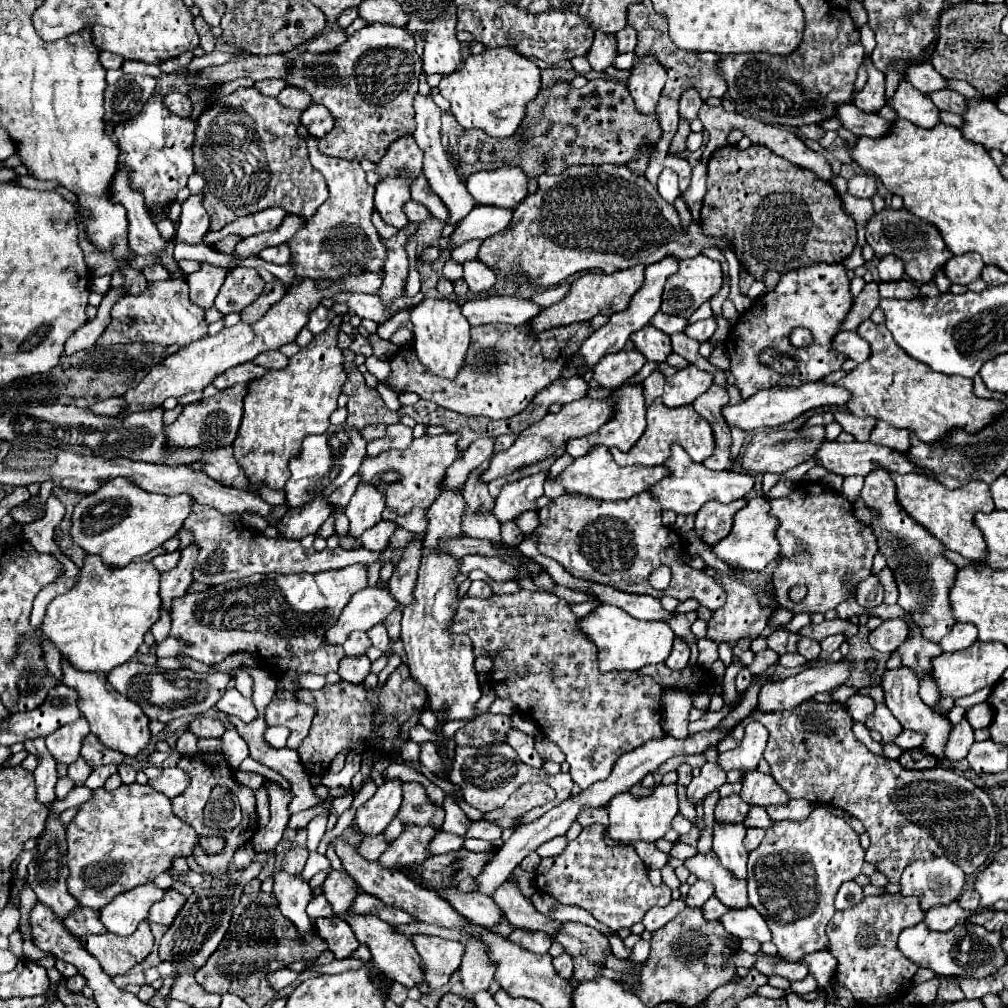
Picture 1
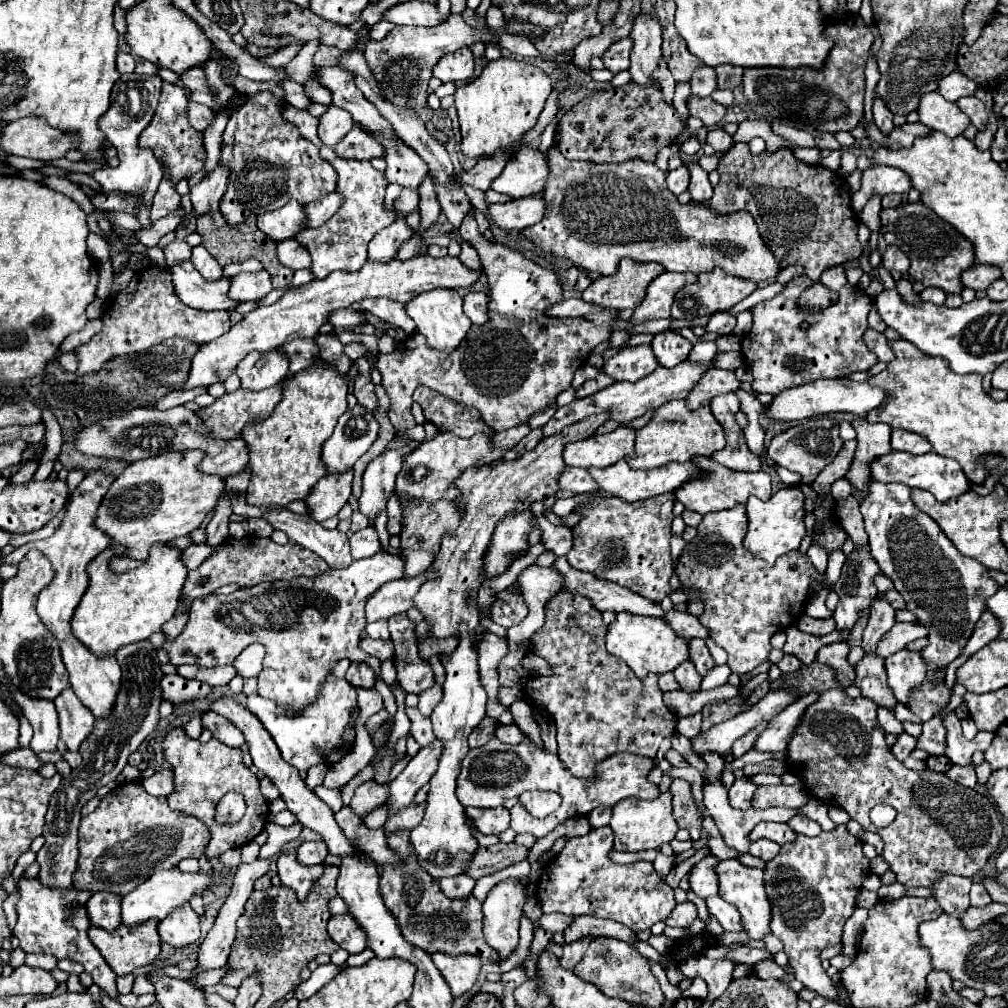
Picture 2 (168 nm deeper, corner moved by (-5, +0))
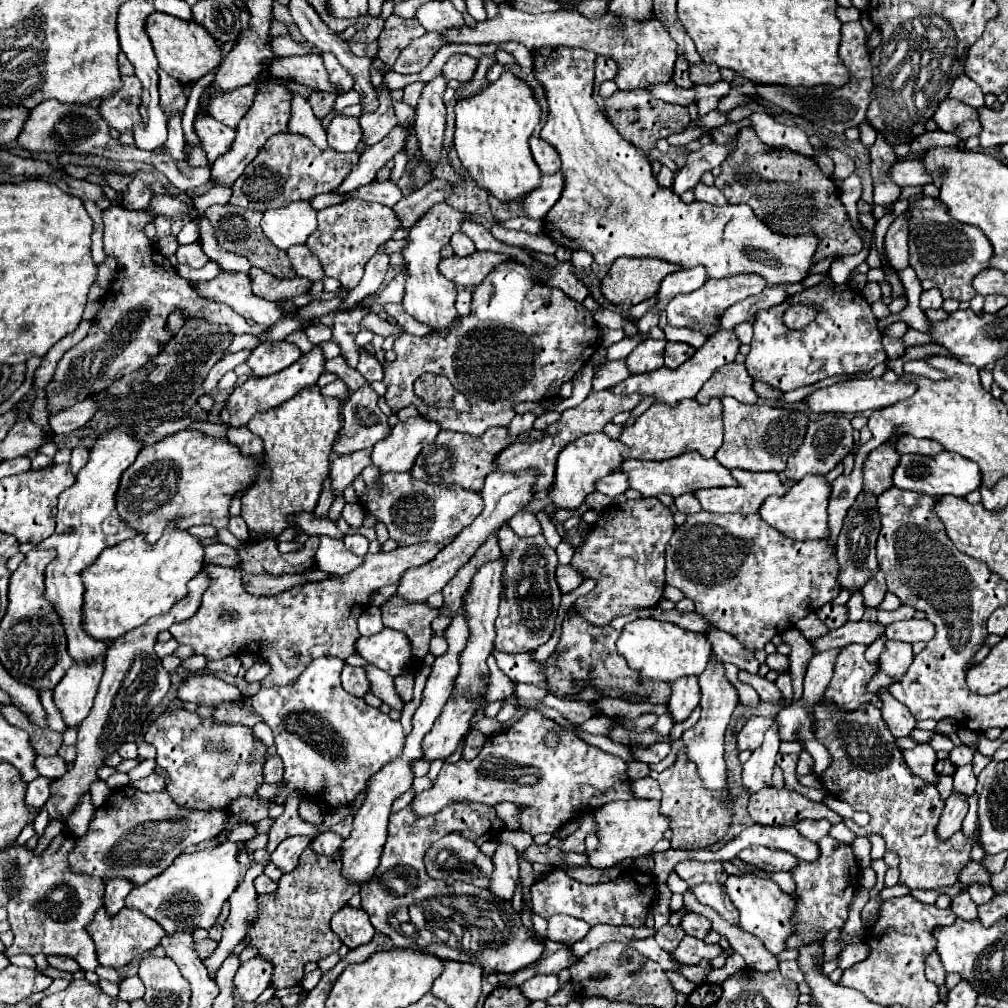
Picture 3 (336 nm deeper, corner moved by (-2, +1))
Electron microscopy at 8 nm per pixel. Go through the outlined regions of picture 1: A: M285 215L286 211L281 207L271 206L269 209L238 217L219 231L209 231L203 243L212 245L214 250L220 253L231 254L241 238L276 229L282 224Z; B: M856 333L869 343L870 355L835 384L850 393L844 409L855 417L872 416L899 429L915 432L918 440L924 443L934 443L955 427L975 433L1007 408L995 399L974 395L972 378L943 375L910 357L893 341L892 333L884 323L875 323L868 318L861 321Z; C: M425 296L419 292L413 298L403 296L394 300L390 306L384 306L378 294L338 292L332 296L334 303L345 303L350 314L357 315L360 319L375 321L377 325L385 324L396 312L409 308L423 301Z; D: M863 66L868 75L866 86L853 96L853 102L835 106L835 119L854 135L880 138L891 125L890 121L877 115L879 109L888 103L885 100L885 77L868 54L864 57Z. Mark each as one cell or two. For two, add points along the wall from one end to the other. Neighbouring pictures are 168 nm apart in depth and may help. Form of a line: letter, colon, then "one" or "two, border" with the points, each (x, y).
A: two, border (240, 238), (237, 235), (229, 235), (212, 245)
B: one
C: one
D: two, border (852, 103), (866, 111), (876, 113)

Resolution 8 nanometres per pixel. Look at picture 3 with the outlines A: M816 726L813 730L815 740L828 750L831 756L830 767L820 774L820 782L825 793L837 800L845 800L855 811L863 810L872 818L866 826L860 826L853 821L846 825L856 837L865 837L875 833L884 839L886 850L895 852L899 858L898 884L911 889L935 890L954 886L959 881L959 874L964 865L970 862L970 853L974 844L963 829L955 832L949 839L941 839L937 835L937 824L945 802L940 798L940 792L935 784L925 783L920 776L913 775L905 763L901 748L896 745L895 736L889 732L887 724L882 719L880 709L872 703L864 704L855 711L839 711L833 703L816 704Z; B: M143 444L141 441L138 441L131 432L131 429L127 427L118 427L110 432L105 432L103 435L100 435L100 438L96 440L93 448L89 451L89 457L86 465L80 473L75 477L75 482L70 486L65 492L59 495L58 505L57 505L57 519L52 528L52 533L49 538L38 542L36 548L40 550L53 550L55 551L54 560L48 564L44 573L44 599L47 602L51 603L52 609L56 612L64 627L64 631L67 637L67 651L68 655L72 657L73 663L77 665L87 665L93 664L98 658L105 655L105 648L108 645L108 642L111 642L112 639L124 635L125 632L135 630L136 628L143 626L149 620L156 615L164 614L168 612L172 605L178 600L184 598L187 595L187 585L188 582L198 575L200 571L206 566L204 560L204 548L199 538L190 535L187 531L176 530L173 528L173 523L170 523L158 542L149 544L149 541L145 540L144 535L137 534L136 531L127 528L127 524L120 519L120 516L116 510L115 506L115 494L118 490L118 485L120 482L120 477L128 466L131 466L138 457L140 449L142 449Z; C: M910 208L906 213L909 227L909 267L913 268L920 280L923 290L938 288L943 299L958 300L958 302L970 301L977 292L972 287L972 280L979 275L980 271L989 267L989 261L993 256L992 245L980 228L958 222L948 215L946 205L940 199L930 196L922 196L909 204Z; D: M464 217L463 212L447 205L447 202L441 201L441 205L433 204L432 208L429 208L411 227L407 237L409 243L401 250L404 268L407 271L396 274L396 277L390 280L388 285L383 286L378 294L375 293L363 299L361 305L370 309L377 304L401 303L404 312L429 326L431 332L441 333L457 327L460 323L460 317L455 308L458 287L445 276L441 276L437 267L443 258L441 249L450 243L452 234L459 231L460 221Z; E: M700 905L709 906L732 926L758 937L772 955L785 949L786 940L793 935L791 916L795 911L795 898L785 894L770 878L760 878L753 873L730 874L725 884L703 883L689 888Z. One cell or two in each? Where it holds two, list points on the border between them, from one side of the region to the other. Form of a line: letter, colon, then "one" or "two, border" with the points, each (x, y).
A: one
B: two, border (136, 533), (106, 547), (80, 574), (83, 586), (81, 627), (91, 637), (107, 643)
C: one
D: two, border (407, 271), (404, 287), (401, 303)
E: two, border (723, 885), (725, 893), (738, 913), (739, 925)

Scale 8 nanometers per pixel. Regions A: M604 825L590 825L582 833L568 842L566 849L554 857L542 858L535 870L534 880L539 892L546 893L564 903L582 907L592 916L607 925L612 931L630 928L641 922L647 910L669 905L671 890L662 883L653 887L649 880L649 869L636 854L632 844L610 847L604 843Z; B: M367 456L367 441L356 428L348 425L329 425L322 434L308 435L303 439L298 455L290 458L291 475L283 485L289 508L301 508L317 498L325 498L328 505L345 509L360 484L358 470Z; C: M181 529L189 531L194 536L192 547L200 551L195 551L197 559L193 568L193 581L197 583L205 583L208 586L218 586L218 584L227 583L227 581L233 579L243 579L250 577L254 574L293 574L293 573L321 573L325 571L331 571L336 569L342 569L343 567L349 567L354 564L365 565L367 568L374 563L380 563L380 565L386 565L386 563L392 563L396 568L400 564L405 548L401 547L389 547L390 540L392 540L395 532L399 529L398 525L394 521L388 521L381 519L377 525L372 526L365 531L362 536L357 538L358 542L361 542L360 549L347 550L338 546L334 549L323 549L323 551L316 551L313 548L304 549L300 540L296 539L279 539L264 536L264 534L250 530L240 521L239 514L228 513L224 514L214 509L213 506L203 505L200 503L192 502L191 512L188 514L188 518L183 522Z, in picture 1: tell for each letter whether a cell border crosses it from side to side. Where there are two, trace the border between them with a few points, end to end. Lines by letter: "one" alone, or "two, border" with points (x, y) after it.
A: one
B: two, border (356, 475), (354, 474), (324, 497)
C: two, border (389, 547), (381, 550), (361, 548)

